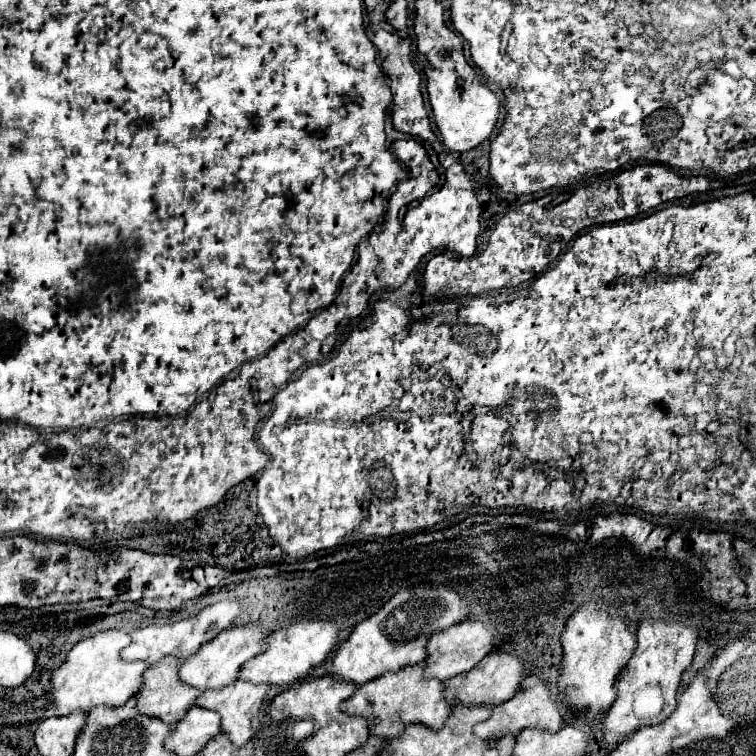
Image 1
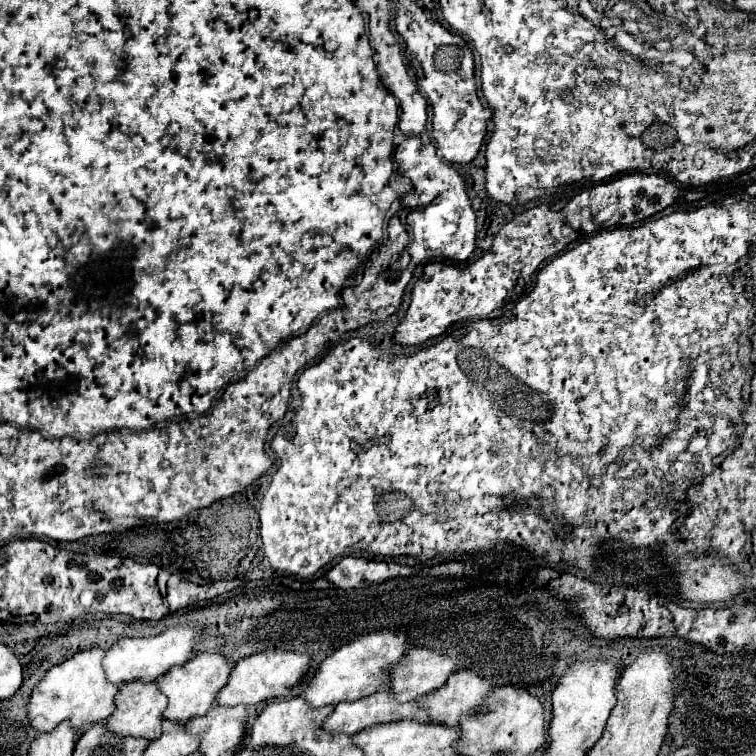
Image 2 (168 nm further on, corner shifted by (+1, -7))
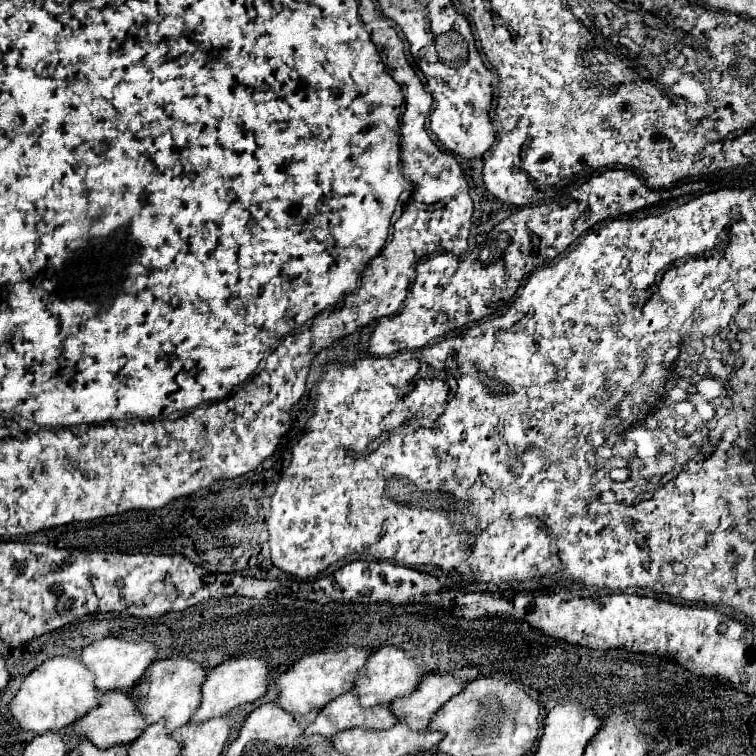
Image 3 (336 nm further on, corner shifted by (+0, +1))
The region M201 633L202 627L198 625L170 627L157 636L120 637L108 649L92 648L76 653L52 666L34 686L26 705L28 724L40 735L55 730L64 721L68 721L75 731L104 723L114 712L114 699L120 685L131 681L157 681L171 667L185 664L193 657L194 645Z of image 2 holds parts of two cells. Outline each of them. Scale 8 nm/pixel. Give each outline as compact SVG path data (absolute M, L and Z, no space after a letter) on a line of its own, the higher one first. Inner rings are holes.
M185 625L170 627L157 636L120 637L106 649L102 660L104 675L108 682L116 685L128 684L131 681L153 682L159 676L165 675L171 667L185 664L193 657L194 645L198 643L202 627L198 625Z
M102 648L85 650L47 670L42 680L34 686L26 705L28 724L38 735L55 730L64 721L79 731L96 723L104 723L111 716L120 685L106 680L102 667L105 653L106 649Z

